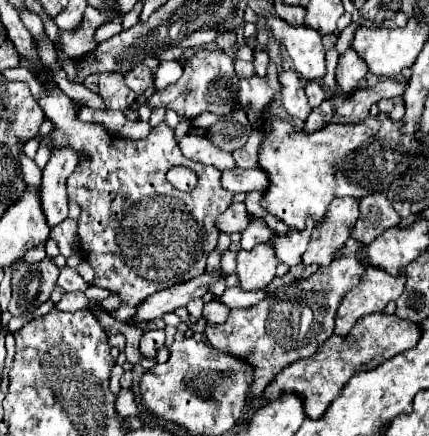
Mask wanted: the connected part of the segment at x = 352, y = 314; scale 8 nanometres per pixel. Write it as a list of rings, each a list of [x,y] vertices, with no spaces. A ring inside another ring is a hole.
[[[368,267],[360,285],[346,295],[338,307],[334,333],[346,337],[356,321],[370,313],[382,313],[390,301],[396,301],[406,285],[406,275],[390,275],[384,269]]]

